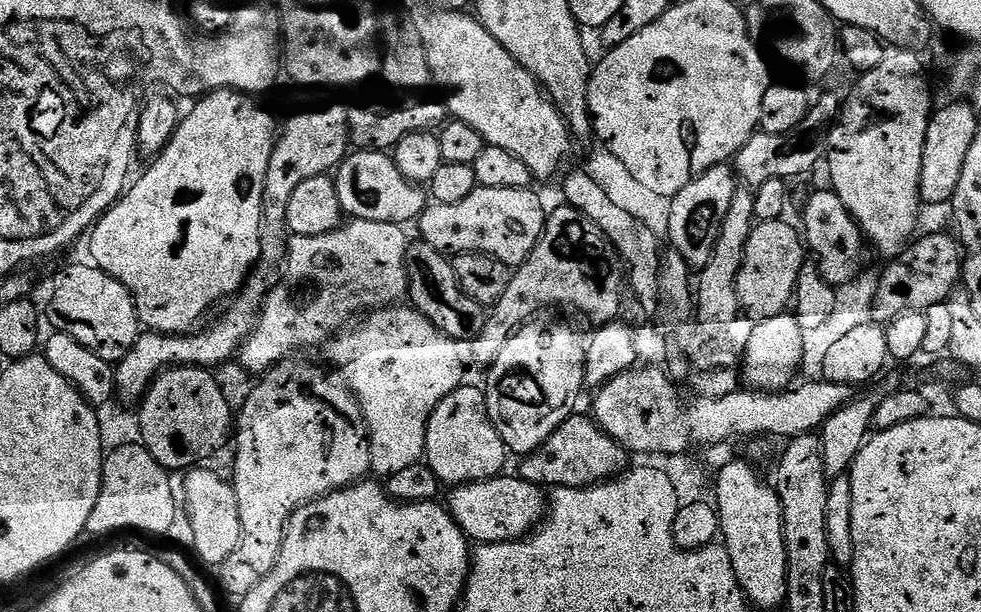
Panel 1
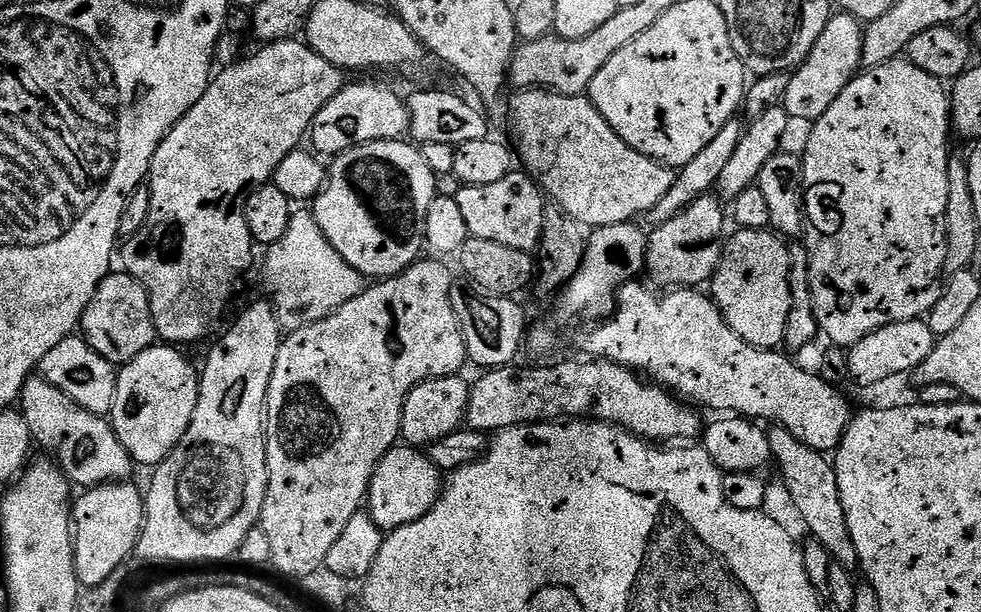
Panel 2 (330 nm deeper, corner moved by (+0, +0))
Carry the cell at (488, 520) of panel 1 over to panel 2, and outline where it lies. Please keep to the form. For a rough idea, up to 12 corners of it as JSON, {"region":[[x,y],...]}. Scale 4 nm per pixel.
{"region":[[416,446],[388,451],[366,511],[387,534],[438,503],[441,470]]}

